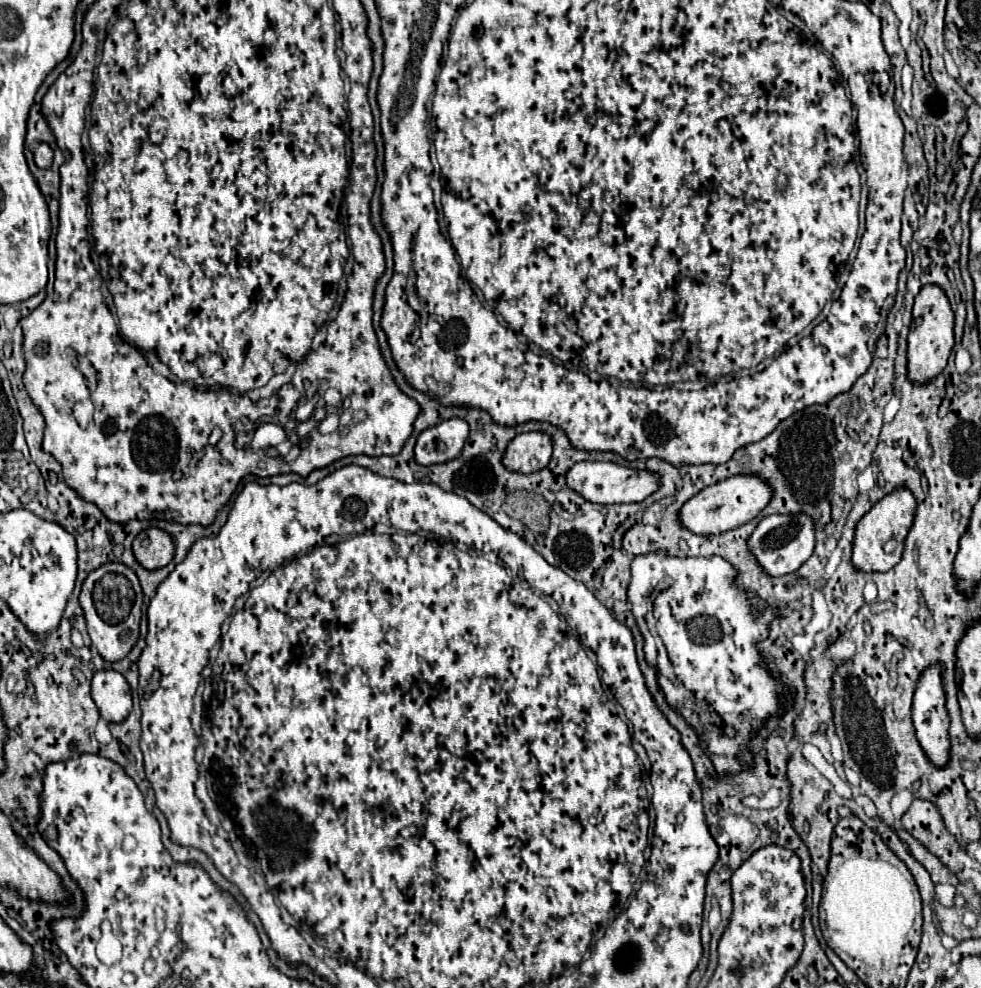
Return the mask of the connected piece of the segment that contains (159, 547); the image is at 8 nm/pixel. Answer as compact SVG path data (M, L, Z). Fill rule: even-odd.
M149 527L135 537L133 553L145 569L159 569L173 559L175 543L167 531L159 527Z

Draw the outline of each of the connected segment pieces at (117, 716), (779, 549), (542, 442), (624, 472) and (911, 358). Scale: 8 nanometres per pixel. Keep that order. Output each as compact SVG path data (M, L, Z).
M115 669L95 671L91 695L103 721L107 723L119 723L131 713L131 687L127 679Z
M805 515L763 517L759 521L759 525L755 527L755 531L751 533L751 537L747 539L747 547L749 547L751 555L757 559L761 569L771 577L795 573L813 555L813 545L815 545L813 521L809 521L809 517L805 517Z
M521 433L503 453L503 465L517 473L541 471L551 457L551 437L545 433Z
M581 461L575 463L567 471L567 487L579 493L585 501L589 503L599 503L599 505L611 505L611 503L637 503L649 497L657 489L657 475L651 475L649 471L635 471L621 467L617 463L589 463Z
M927 285L915 297L913 321L907 337L907 379L915 385L927 385L933 381L947 365L949 353L953 349L953 311L943 289L937 285Z

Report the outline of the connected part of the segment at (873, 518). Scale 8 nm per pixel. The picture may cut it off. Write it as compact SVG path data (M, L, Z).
M897 489L885 495L881 501L877 501L871 507L871 511L867 511L855 525L853 555L851 555L853 567L863 573L889 571L891 567L895 567L901 561L903 543L905 543L909 525L913 523L913 513L915 513L915 501L909 489Z

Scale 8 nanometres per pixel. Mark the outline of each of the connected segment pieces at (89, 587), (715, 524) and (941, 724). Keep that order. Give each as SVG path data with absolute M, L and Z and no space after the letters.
M109 561L87 575L87 579L83 581L83 587L81 587L79 605L85 611L89 637L103 659L117 661L117 659L125 657L131 651L131 647L137 643L139 621L141 621L141 603L143 603L141 583L137 579L135 571L129 569L125 563Z
M735 475L725 481L719 481L711 487L705 487L695 497L691 497L681 509L679 509L679 523L689 529L695 535L719 535L725 531L731 531L753 517L759 515L759 511L769 503L771 489L753 475Z
M939 667L927 669L921 675L915 689L915 697L913 697L913 725L917 731L917 739L937 767L945 765L945 761L949 759L949 733L947 733L949 715L945 713L945 691L943 691L939 675L941 675Z

